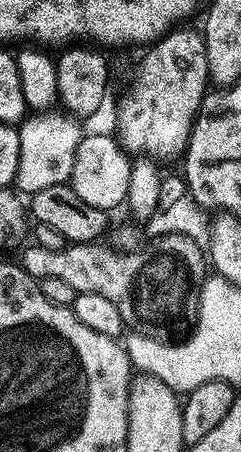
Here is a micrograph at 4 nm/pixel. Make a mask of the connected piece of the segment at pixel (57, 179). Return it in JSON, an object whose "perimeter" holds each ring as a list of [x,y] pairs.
{"perimeter":[[[46,110],[41,114],[27,115],[18,128],[20,158],[16,184],[17,187],[22,187],[26,194],[44,190],[44,186],[65,184],[74,170],[74,159],[78,144],[82,141],[84,129],[78,125],[81,123],[74,116],[54,111]]]}

